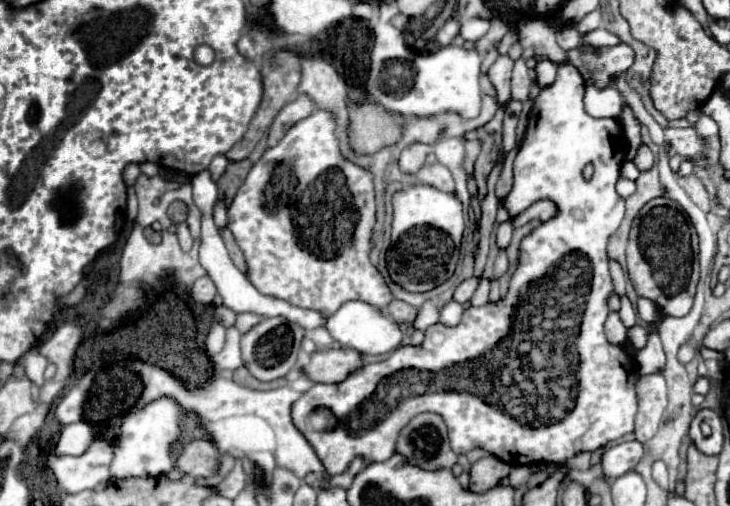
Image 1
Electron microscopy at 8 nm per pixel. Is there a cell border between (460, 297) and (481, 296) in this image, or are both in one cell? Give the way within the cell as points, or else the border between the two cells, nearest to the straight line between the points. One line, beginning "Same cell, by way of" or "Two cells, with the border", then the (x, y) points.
Two cells, with the border (469, 305), (471, 297), (473, 296), (473, 293), (475, 293), (475, 291), (477, 290), (477, 287), (480, 285), (482, 279)

